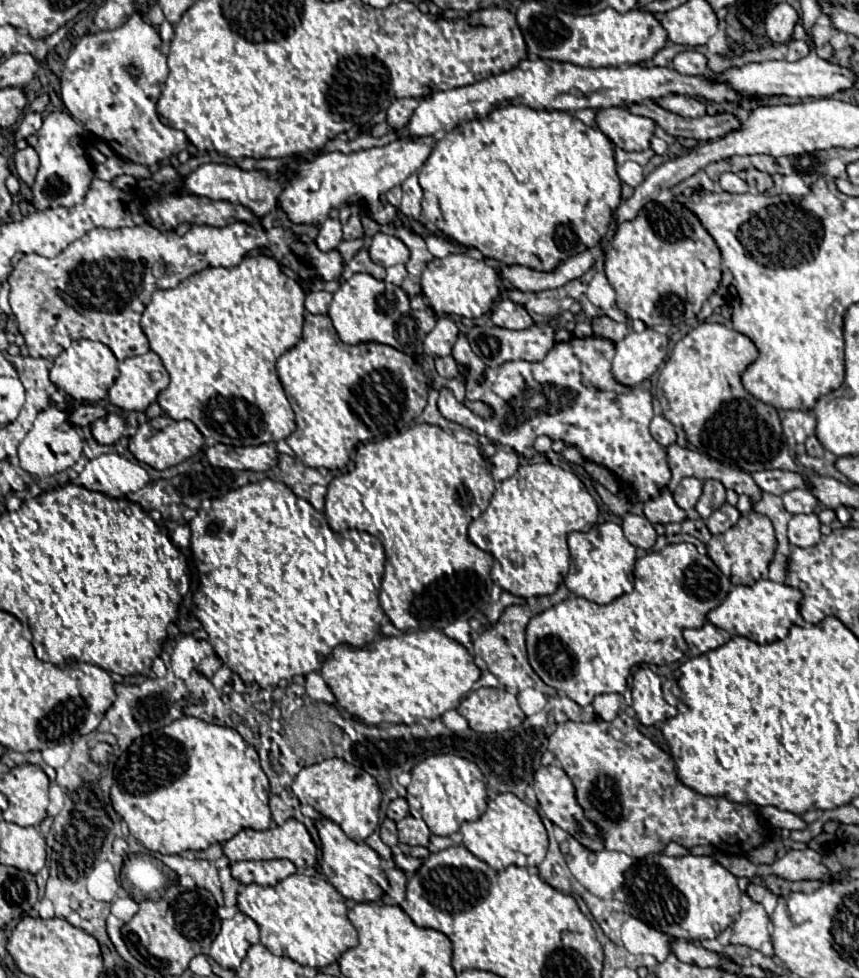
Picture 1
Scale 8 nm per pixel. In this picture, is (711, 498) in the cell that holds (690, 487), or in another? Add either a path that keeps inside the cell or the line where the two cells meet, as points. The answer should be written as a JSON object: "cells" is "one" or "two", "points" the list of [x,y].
{"cells":"two","points":[[693,512],[694,507],[697,505],[697,502],[701,497],[704,481]]}

